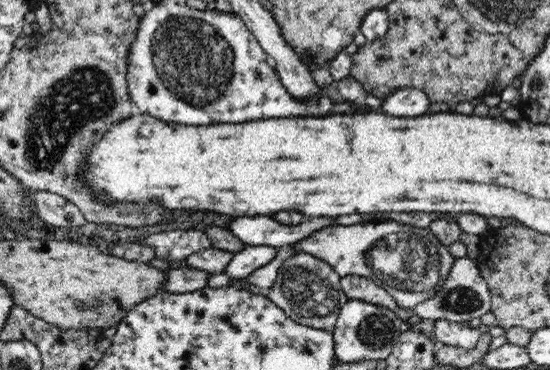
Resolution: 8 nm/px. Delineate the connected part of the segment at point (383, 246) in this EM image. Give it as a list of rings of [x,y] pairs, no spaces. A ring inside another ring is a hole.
[[[395,220],[372,221],[349,226],[334,224],[324,227],[324,229],[318,229],[314,233],[310,233],[308,237],[304,237],[302,241],[296,241],[287,247],[293,249],[292,255],[307,253],[322,259],[330,264],[341,278],[357,275],[374,280],[374,283],[383,287],[404,309],[410,309],[424,299],[428,299],[430,295],[434,295],[434,291],[448,279],[448,273],[456,258],[450,253],[449,247],[443,246],[427,228],[418,228],[415,224],[410,225],[404,221],[398,223]]]

